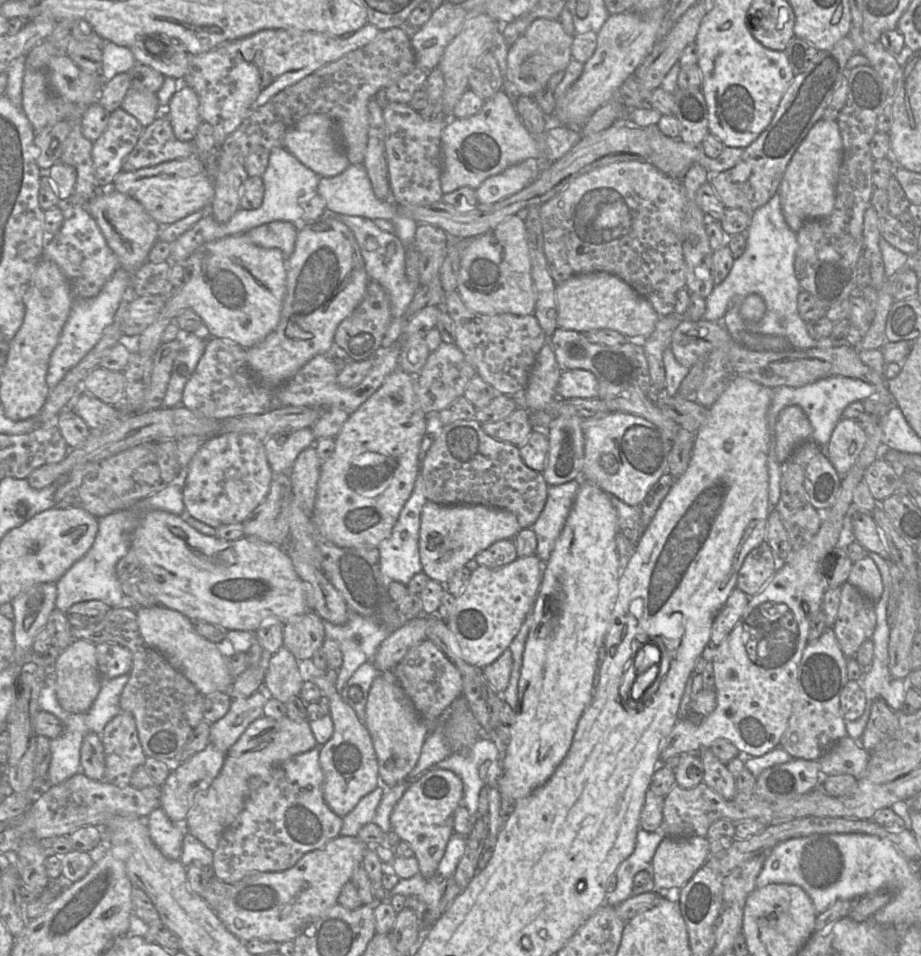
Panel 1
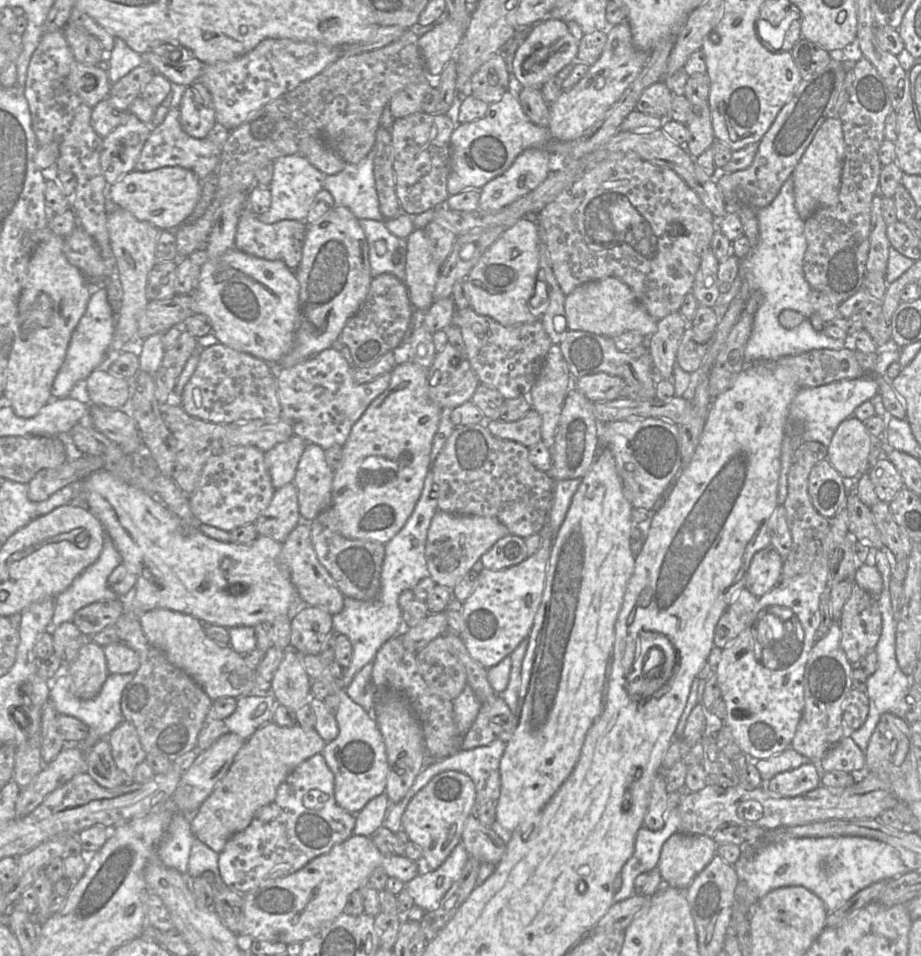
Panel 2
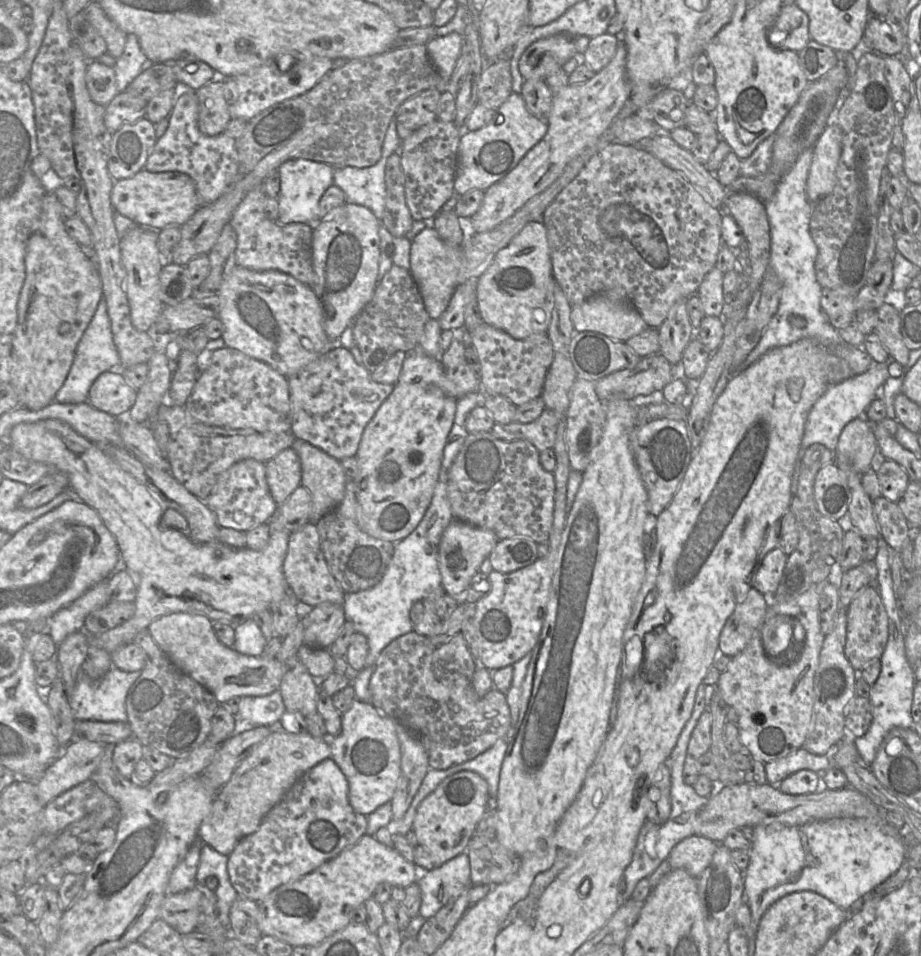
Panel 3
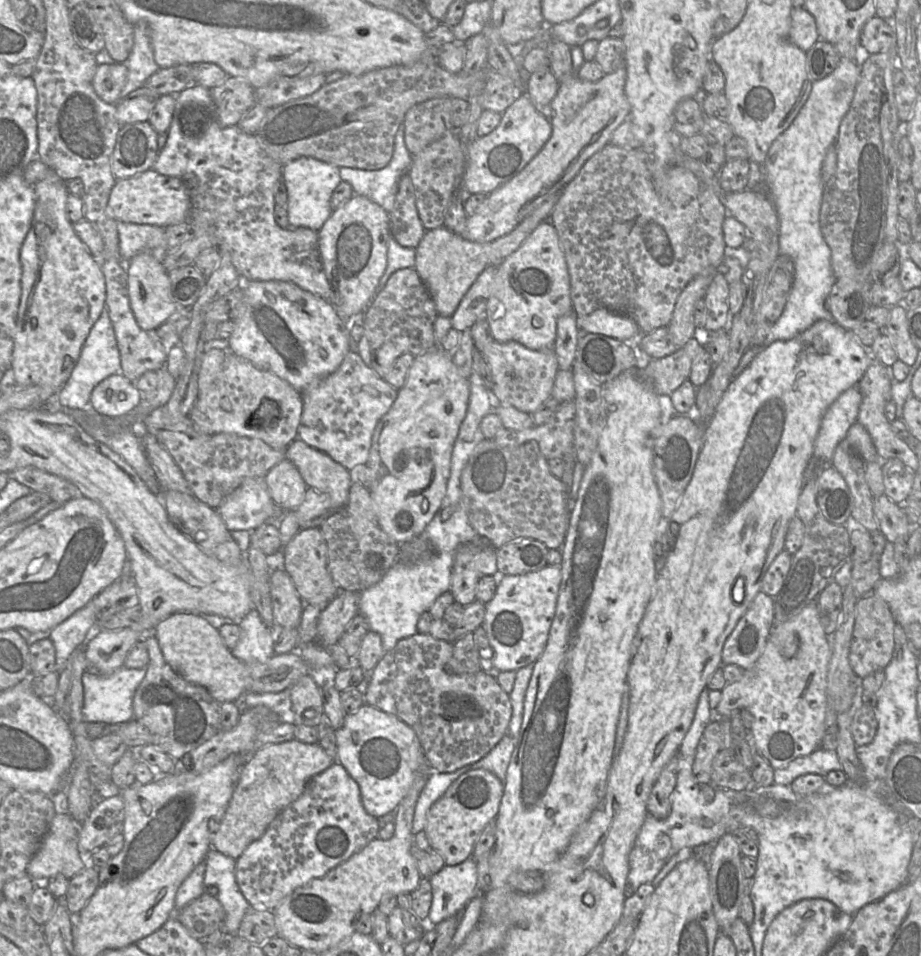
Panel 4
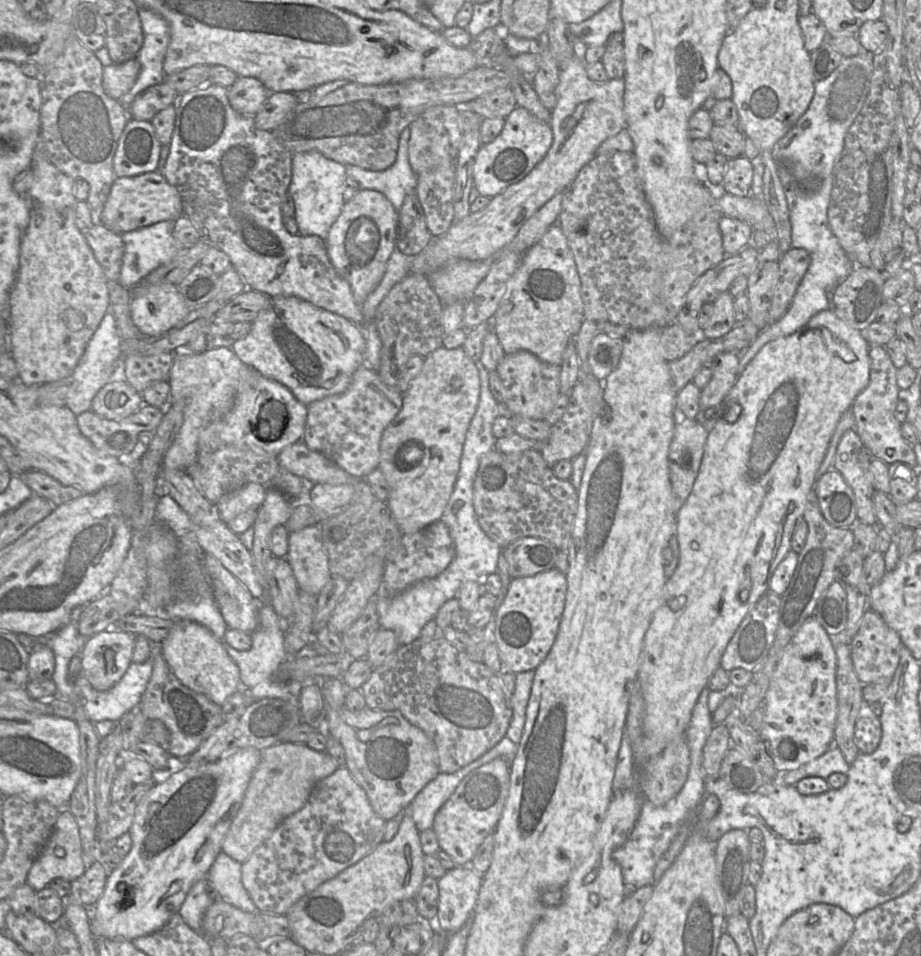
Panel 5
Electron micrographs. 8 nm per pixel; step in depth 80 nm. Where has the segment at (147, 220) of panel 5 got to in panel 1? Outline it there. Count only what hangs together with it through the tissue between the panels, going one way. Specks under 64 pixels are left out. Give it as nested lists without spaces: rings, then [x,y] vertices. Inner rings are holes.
[[[190,156],[185,159],[171,160],[135,171],[120,171],[113,180],[113,189],[139,201],[147,213],[159,225],[174,223],[203,208],[209,208],[209,211],[211,211],[211,205],[215,195],[215,185],[205,170],[201,156]]]

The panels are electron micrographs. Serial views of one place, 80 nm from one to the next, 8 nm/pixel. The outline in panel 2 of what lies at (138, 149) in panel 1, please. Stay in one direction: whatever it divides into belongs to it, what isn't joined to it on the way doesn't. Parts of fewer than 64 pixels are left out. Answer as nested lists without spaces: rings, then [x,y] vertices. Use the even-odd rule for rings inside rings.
[[[174,104],[163,122],[157,127],[151,127],[150,136],[142,148],[134,170],[147,172],[167,166],[179,166],[193,171],[200,181],[211,173],[216,173],[218,178],[221,147],[206,138],[193,138],[184,132],[180,123],[179,106]]]

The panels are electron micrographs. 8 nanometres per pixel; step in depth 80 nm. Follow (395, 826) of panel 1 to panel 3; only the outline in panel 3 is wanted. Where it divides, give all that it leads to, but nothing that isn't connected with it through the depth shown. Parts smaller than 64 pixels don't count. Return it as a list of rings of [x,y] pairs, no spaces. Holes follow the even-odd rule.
[[[461,771],[446,777],[421,802],[413,820],[413,832],[431,854],[435,868],[466,852],[478,822],[490,805],[488,784],[479,774]]]

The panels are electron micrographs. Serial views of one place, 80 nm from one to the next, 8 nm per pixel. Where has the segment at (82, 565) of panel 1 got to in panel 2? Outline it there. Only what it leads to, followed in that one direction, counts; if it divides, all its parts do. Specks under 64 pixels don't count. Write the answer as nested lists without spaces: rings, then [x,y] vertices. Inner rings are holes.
[[[106,536],[98,559],[55,597],[51,628],[64,622],[72,622],[75,613],[91,603],[117,599],[125,603],[125,598],[119,598],[108,587],[110,574],[121,563],[121,555],[112,539]]]

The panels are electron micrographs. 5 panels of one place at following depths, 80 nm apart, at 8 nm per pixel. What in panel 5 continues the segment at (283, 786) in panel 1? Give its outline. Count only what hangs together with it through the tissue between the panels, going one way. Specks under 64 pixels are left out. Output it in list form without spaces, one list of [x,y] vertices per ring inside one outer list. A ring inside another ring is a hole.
[[[338,767],[331,775],[320,780],[306,804],[284,819],[272,836],[241,864],[242,883],[259,912],[286,915],[300,898],[358,862],[380,844],[385,824],[386,821],[373,810],[364,789],[347,767]]]

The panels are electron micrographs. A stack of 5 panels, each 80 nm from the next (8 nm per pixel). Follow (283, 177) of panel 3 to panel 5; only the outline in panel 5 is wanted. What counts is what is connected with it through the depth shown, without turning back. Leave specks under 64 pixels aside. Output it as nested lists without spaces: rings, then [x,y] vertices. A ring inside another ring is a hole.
[[[317,151],[293,155],[289,193],[294,201],[295,220],[301,235],[314,235],[323,240],[327,238],[331,226],[345,205],[343,192],[347,178],[345,165],[328,159]]]

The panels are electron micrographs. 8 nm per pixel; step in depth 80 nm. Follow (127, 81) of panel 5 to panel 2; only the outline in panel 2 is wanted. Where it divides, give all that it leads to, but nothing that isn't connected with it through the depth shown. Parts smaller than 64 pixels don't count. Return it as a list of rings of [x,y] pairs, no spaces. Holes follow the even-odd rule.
[[[73,62],[68,76],[70,90],[89,107],[94,107],[110,94],[111,82],[107,71],[99,65]]]

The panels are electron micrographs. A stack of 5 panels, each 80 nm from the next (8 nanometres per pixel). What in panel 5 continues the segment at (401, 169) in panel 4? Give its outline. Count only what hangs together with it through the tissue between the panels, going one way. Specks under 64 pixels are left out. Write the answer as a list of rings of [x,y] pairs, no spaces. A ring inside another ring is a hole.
[[[409,126],[399,137],[398,153],[394,164],[384,171],[363,169],[355,165],[346,165],[348,178],[358,182],[362,190],[375,190],[382,193],[399,210],[405,197],[416,193],[417,176],[409,161]]]

